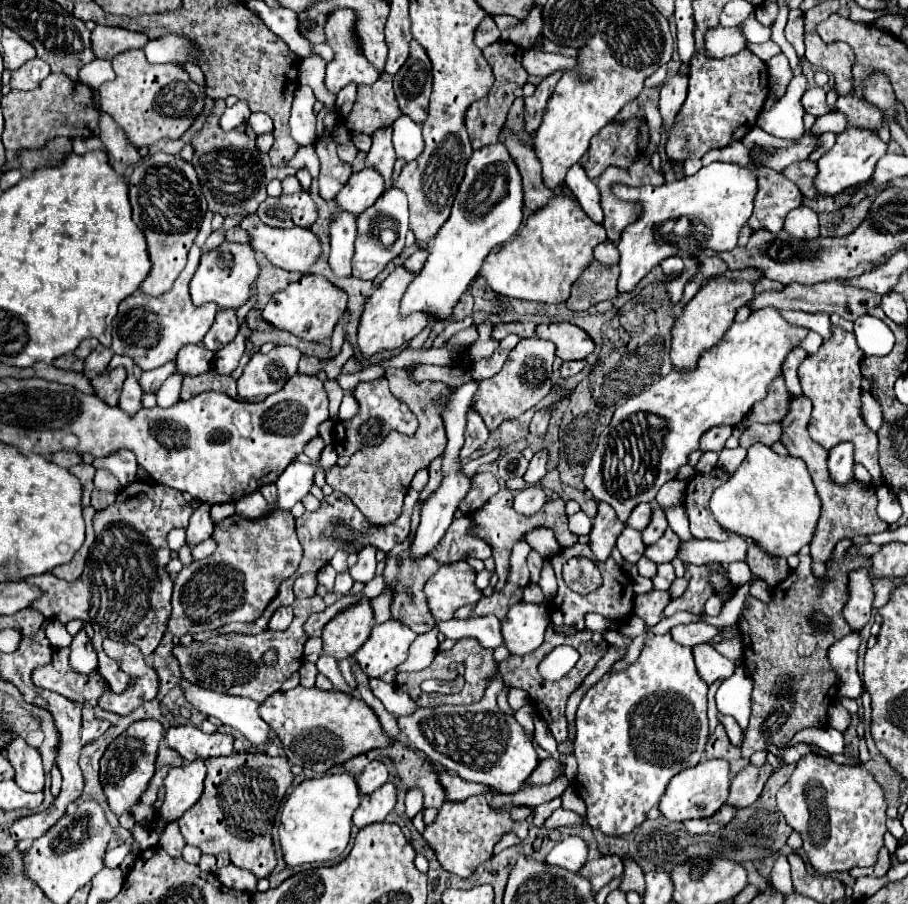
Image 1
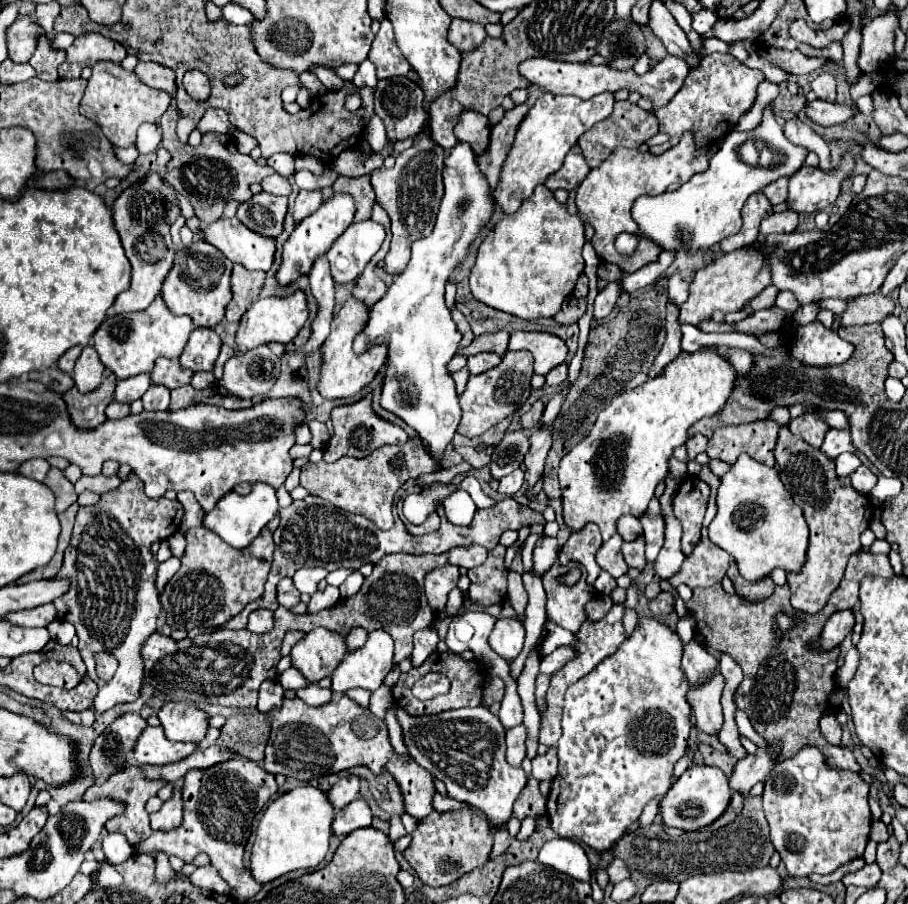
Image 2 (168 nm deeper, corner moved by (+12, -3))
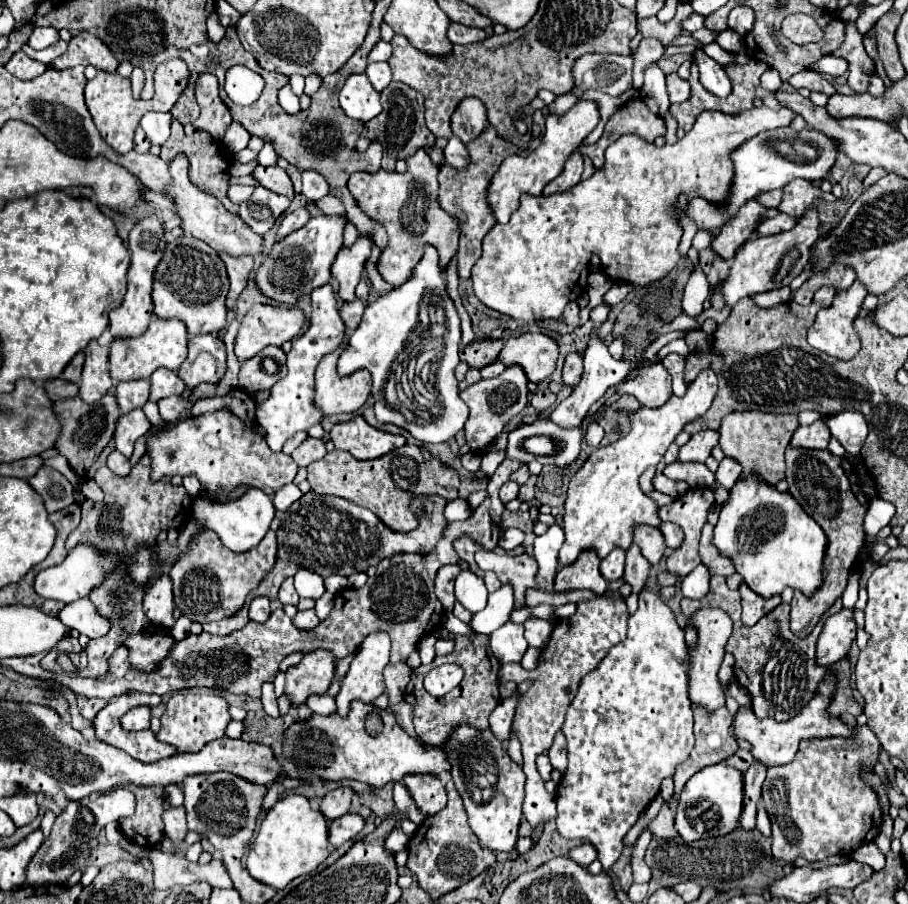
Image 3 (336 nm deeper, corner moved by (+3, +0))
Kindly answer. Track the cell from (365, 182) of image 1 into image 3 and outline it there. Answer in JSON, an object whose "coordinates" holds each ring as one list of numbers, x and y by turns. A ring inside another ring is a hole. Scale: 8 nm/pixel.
{"coordinates":[[319,215,309,219,301,229,275,243,275,247,265,255,263,263,257,267,255,273,257,289,269,299,293,307,299,297,309,295,313,289,327,285,331,279,331,265,339,249,343,247,343,229,343,217]]}

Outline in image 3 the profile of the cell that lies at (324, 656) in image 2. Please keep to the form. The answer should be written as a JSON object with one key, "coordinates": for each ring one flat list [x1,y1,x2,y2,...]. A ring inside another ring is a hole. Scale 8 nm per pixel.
{"coordinates":[[313,651,313,655,303,655,297,667,291,667,285,677,285,695,293,707,299,707,311,695,327,693,335,671,335,659,329,651]]}

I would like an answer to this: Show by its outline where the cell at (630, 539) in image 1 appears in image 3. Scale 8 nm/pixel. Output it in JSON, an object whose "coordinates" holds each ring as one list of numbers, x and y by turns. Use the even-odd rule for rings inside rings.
{"coordinates":[[611,551,599,565,601,575,607,581,615,581,621,579,623,575,623,567,625,567,625,551]]}

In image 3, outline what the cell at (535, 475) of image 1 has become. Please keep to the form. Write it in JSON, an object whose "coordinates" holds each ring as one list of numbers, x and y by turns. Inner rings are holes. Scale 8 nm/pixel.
{"coordinates":[[507,481,507,483,501,487,501,491,499,491,499,497,501,497,503,505,505,505,505,503,513,501,513,499,517,497,517,493,519,493,519,485,517,485,515,481]]}

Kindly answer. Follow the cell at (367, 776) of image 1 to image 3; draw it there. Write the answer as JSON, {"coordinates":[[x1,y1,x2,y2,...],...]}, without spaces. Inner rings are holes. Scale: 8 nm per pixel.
{"coordinates":[[335,789,331,791,329,795,323,797,321,801,321,813,327,821,333,821,333,819,339,819,343,817,345,813,349,813,349,805,351,805,351,797,353,797,353,791,349,789]]}

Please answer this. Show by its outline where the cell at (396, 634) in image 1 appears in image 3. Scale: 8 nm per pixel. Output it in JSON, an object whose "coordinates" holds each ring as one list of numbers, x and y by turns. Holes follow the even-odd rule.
{"coordinates":[[385,633,367,635,355,653,351,667,341,681,341,691,335,697,337,713,347,717,349,703,361,699,363,703,373,703,383,691,383,667,389,663,389,637]]}

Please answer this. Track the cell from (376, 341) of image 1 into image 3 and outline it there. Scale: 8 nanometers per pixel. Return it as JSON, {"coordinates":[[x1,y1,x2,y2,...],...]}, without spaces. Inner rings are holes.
{"coordinates":[[339,347,333,355,325,355,315,373,315,395,313,403,321,409,323,417,339,415,339,413,357,413,369,397,371,381,367,371,357,371,357,375,349,375,345,379,337,379,337,355,343,351]]}

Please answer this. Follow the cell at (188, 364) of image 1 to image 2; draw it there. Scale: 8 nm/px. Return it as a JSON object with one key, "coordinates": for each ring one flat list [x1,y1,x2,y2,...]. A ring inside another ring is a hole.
{"coordinates":[[158,358,156,366,152,370,152,382,164,384,170,390,190,384,192,376,194,376,194,372,180,366,180,360,176,360,176,358]]}

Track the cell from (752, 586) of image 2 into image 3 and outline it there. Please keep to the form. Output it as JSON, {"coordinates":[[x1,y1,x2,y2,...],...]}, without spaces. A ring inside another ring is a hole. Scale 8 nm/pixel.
{"coordinates":[[745,583,739,587,739,593,741,593,741,603,743,603,743,613,741,613,741,621,751,627,755,625,763,615,771,613,779,603,781,603,781,597,775,595,773,599,761,599,759,595,753,595,753,591,749,591,745,587]]}

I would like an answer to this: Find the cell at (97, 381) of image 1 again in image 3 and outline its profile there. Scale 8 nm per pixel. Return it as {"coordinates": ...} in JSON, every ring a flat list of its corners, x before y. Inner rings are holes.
{"coordinates":[[107,393,101,401,97,403,85,403,81,401,81,397,73,397,73,399,65,399,65,401,57,401,53,405,55,415,59,415,59,423,61,423,61,433,57,437,55,449,59,455,63,455,69,463,69,467,81,477,87,479,89,467,97,461,97,457,101,455,101,451,107,447,107,443,111,441,115,427,117,427,117,419,121,417,121,411,117,407,117,401,113,397,113,393]]}

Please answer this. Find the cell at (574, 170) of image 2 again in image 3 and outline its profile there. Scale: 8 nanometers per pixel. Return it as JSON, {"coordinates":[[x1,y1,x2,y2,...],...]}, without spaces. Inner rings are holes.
{"coordinates":[[571,153,571,157,565,163,565,169,561,175,557,175,545,189,543,195,553,195,553,193,561,193,571,189,573,185,579,183,579,177,583,173,583,157,577,153]]}

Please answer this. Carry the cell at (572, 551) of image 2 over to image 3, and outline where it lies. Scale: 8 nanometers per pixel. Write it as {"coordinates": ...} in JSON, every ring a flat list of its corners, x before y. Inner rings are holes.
{"coordinates":[[585,551,585,555,581,555,581,559,577,559,577,565,563,567,555,575,553,591,563,593,563,591,571,591,571,589,589,589,595,595,605,593,607,581,601,579,597,555,589,555,589,551]]}

